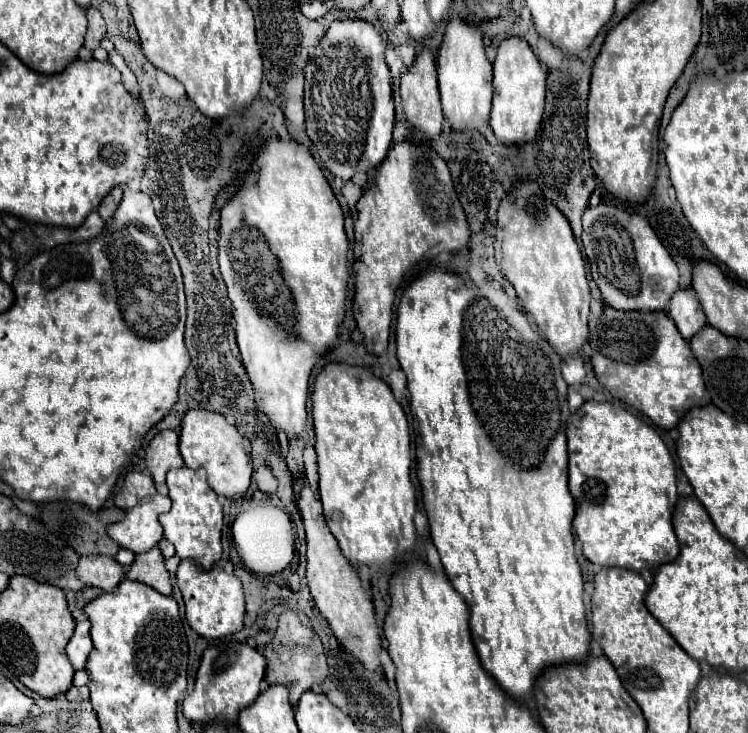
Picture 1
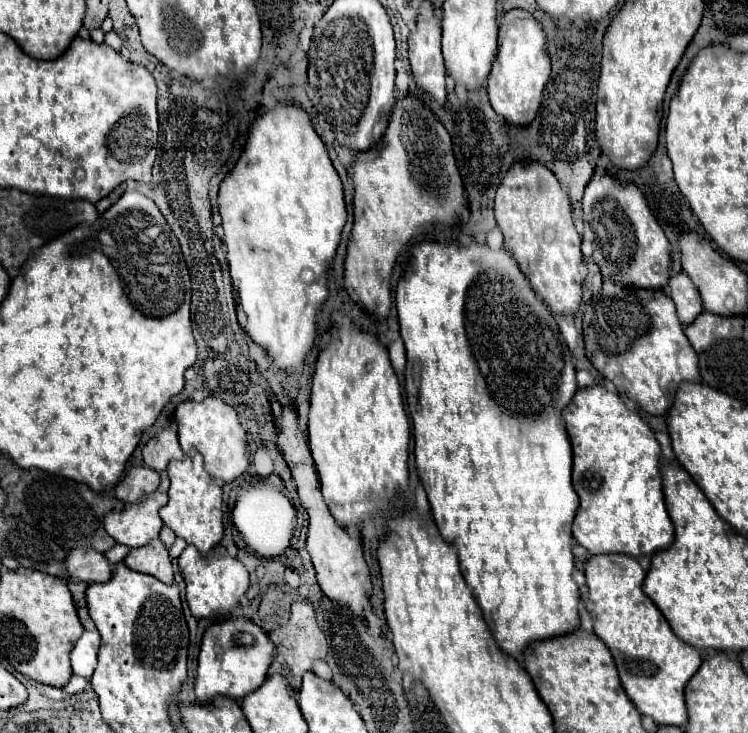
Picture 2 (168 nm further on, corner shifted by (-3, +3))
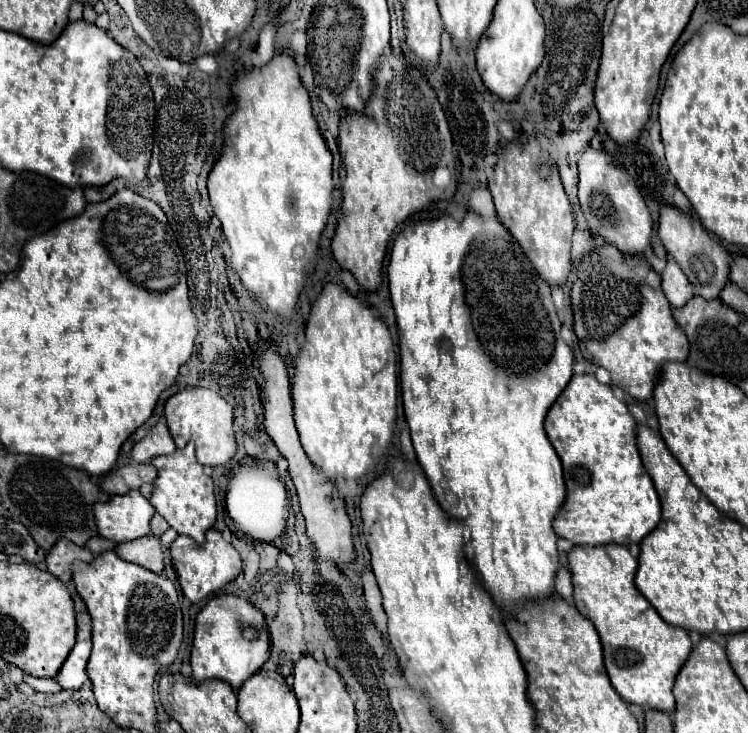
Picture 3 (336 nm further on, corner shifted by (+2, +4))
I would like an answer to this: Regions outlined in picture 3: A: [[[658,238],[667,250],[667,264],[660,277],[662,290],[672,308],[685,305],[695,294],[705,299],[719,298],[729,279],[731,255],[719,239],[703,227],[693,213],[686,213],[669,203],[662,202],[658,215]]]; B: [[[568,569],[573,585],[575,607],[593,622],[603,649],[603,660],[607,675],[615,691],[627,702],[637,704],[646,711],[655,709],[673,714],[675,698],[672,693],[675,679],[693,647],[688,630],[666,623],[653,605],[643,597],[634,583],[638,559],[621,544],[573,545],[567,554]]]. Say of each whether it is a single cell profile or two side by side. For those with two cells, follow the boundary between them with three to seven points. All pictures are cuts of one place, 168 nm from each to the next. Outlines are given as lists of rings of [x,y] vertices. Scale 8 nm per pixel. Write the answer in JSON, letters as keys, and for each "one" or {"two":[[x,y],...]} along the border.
{"A":{"two":[[668,256],[680,267],[695,293]]},"B":"one"}

